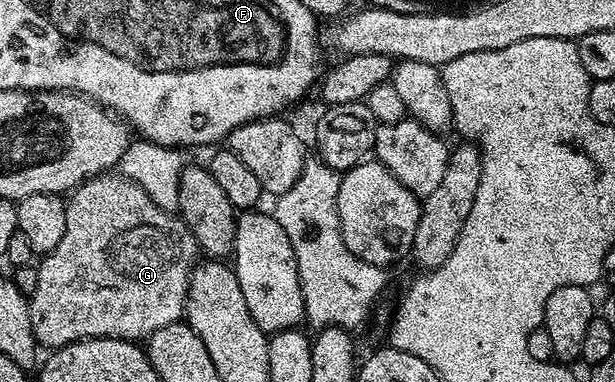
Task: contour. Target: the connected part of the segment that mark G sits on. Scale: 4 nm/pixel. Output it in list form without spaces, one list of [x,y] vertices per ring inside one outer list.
[[[111,176],[88,178],[86,182],[70,191],[69,197],[66,199],[65,236],[61,236],[61,244],[57,244],[57,248],[53,248],[38,259],[39,271],[35,274],[35,291],[30,291],[29,301],[35,341],[40,347],[51,346],[47,348],[58,348],[80,342],[86,338],[146,340],[151,337],[153,332],[157,332],[157,328],[165,328],[165,324],[173,324],[184,317],[187,309],[189,275],[193,269],[193,263],[201,254],[197,240],[191,235],[190,228],[184,224],[182,218],[163,210],[157,204],[153,204],[153,200],[149,196],[149,192],[145,192],[145,188],[141,188],[135,182],[122,176],[116,176],[116,178],[107,177]]]

